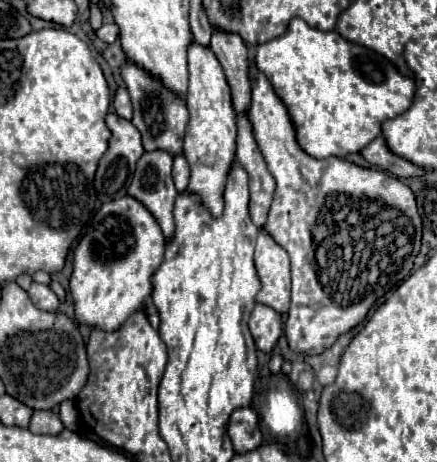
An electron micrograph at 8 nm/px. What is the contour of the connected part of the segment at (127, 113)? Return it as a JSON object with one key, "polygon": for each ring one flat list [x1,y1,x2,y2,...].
{"polygon":[[117,87,117,93,115,93,115,99,113,99,113,105,115,105,115,113,125,117,125,119,131,119,131,101,129,101,129,93,125,87]]}

